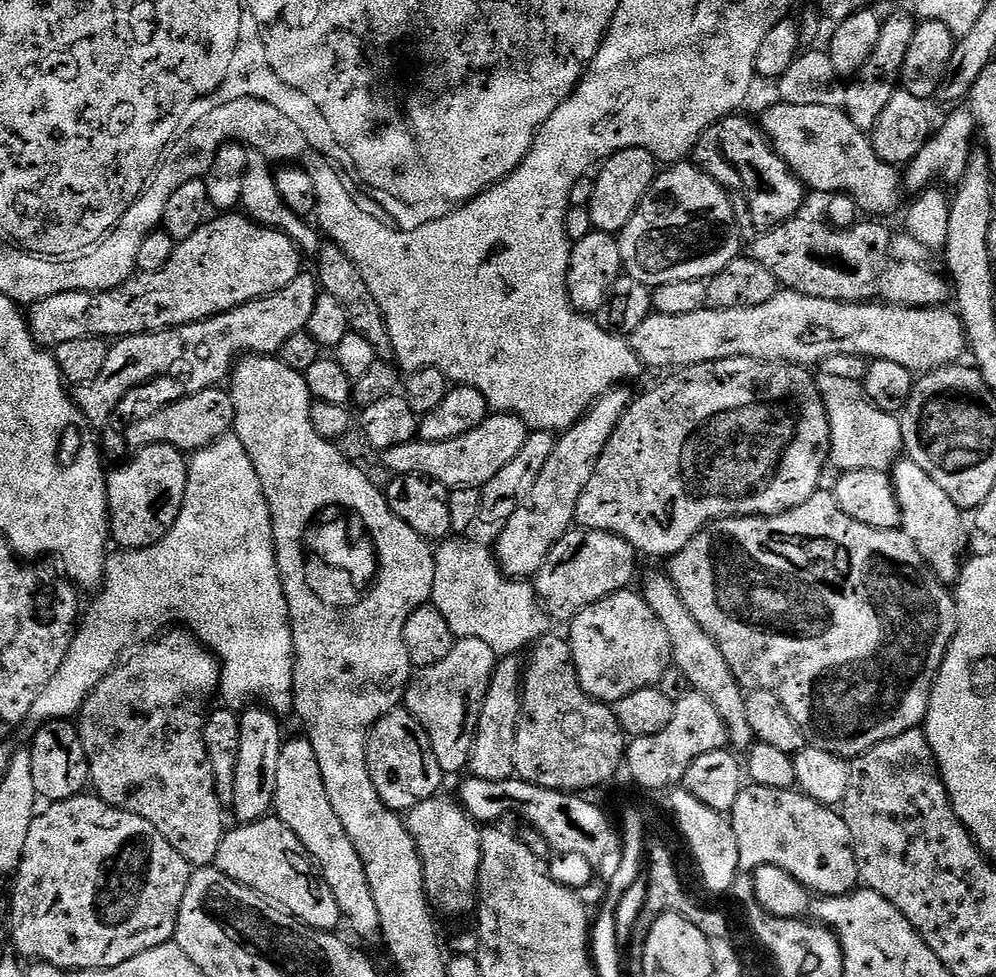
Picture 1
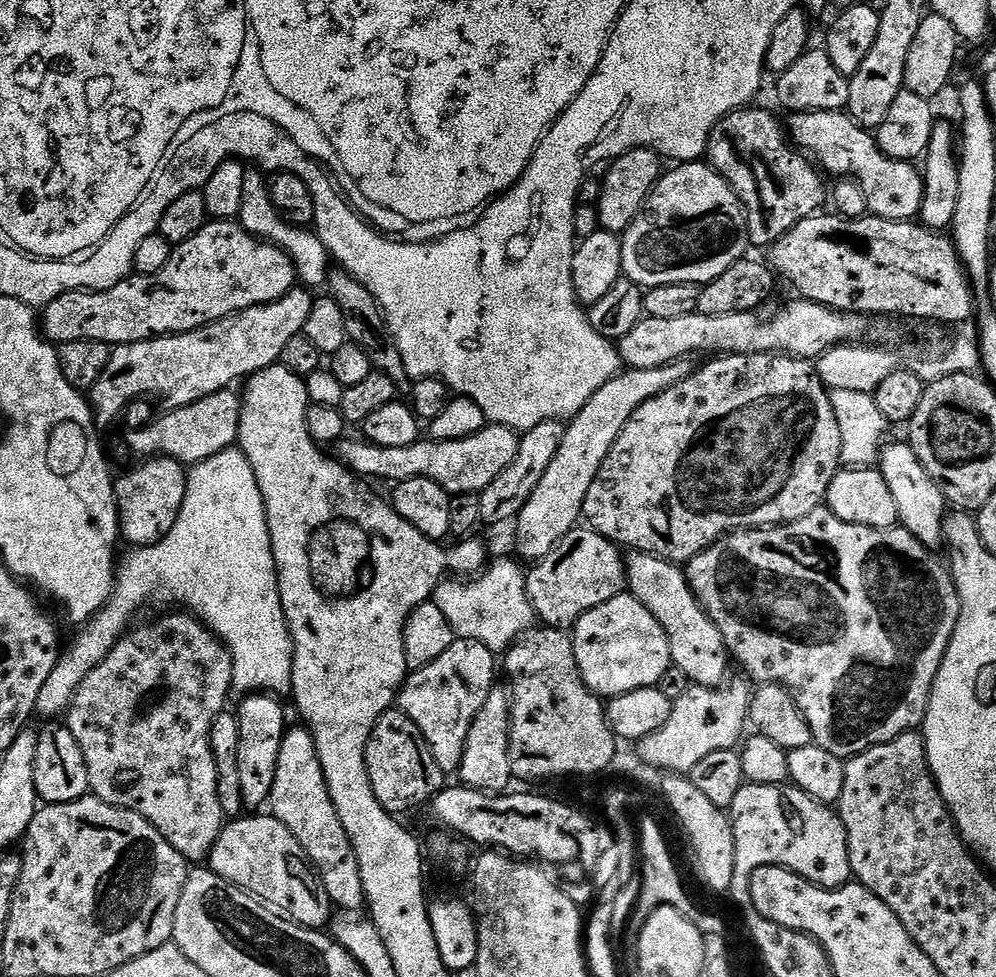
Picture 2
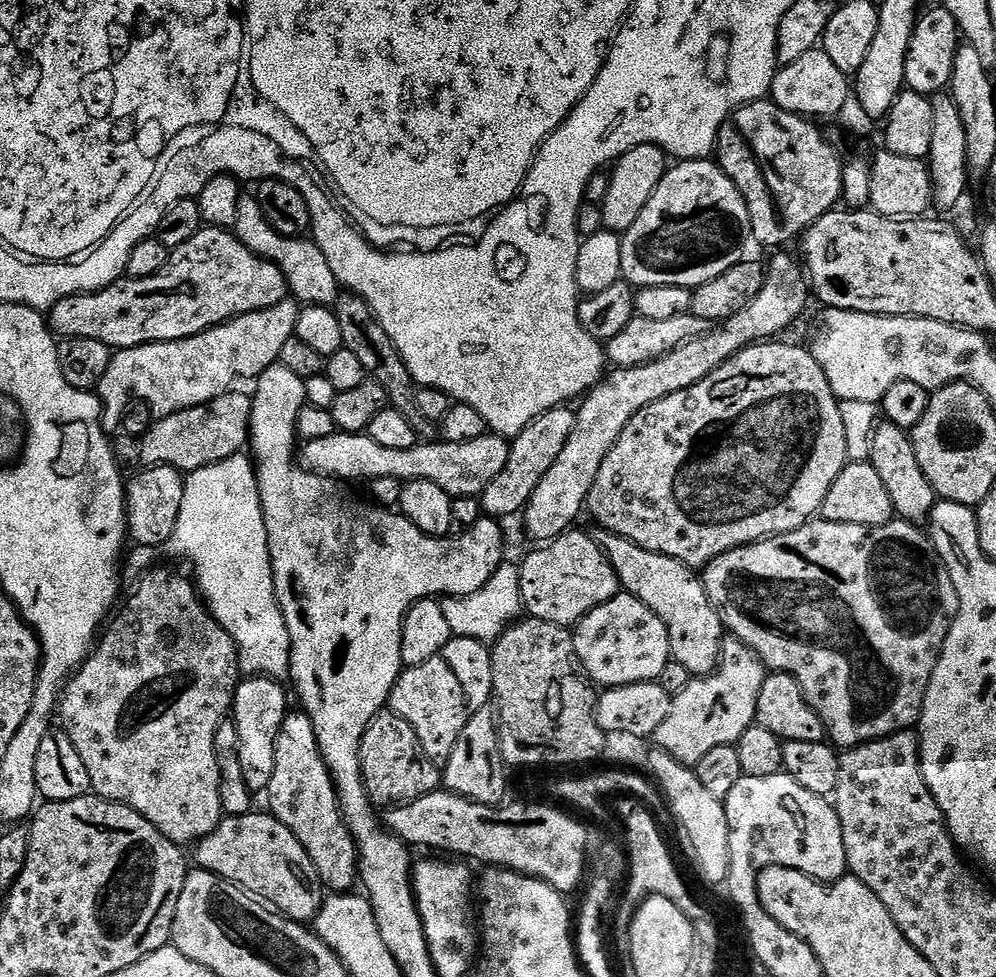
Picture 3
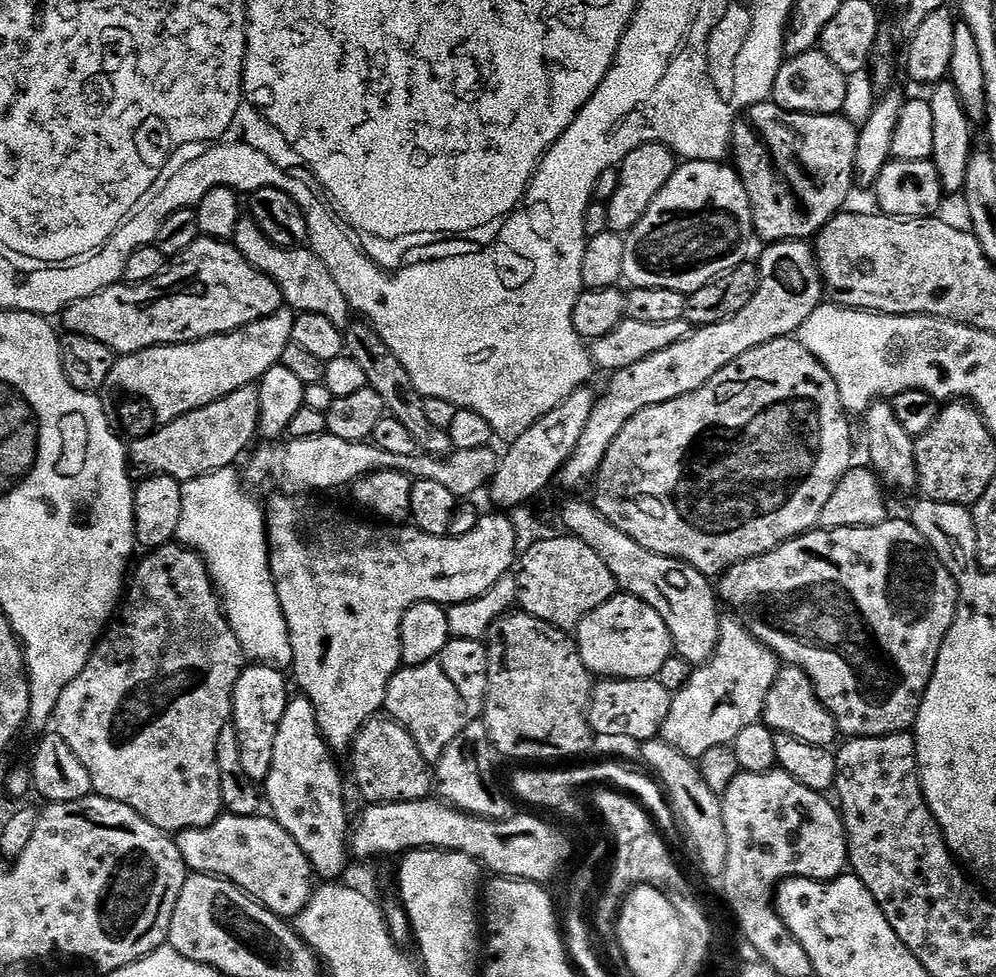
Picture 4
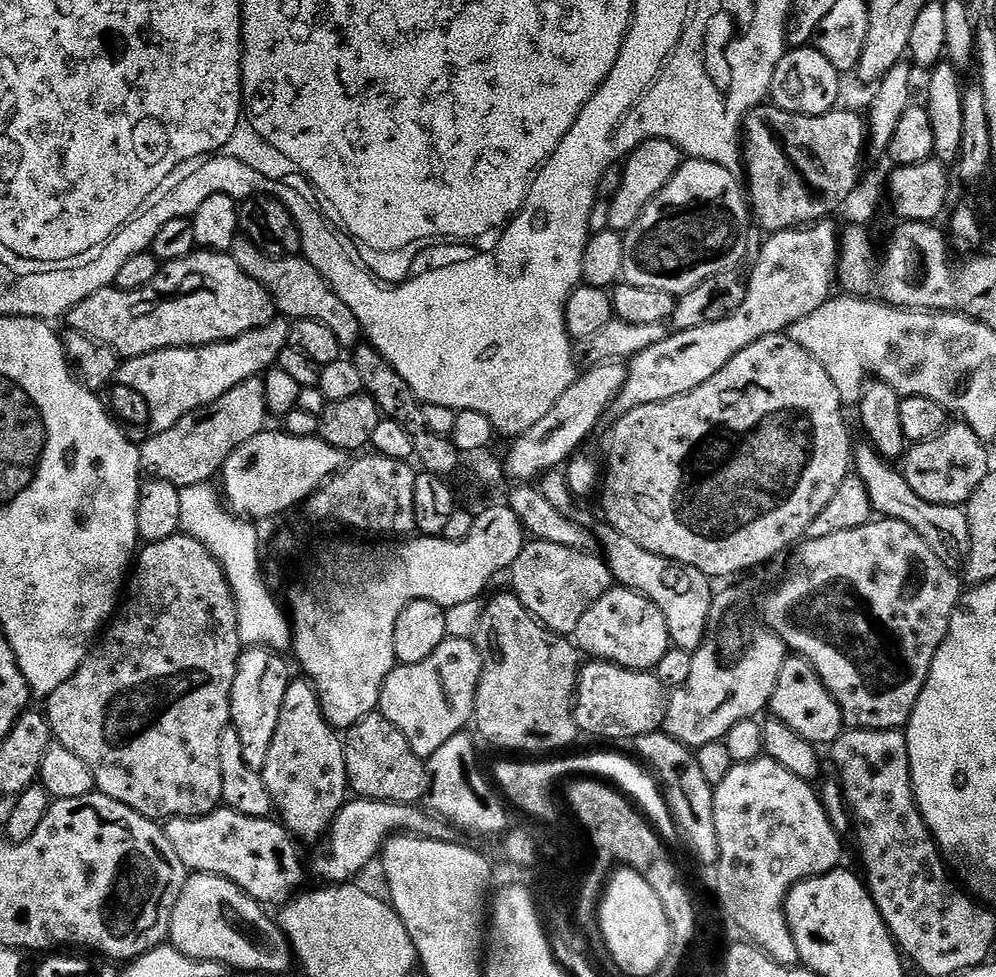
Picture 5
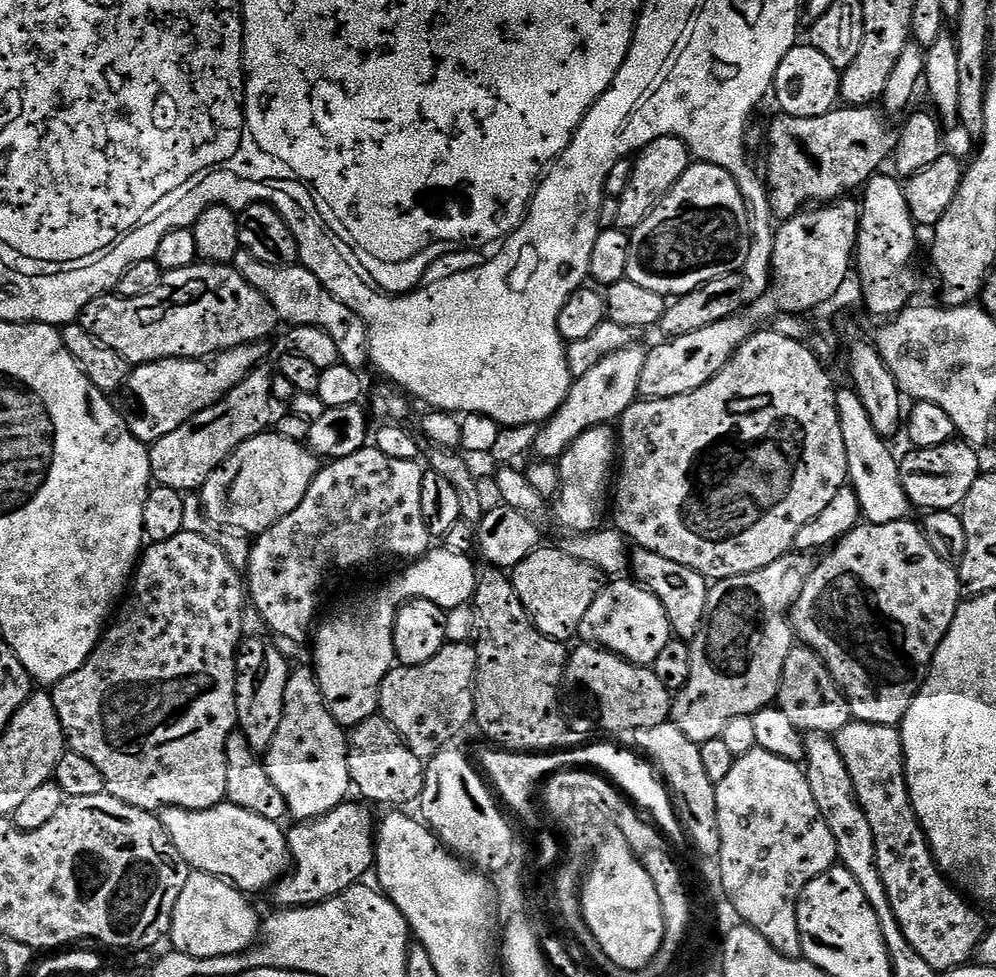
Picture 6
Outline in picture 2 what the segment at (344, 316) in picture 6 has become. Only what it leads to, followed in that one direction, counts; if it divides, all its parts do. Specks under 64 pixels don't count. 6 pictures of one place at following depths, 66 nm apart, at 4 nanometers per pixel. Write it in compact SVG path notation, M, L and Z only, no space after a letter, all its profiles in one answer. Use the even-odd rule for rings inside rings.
M246 171L246 183L242 186L242 210L238 222L251 236L256 236L257 239L264 240L267 244L273 244L285 252L290 262L294 264L297 281L303 287L309 290L320 290L327 285L330 257L326 246L311 227L299 228L284 220L284 215L276 209L270 198L268 180L263 171Z

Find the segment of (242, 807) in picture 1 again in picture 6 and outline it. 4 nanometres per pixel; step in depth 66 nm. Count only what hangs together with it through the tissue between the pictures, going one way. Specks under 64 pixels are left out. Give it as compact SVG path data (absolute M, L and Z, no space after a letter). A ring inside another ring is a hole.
M252 634L241 643L236 662L236 719L238 731L244 735L246 742L258 754L268 751L270 742L274 742L274 734L278 734L278 722L282 722L282 706L286 698L286 682L290 675L288 660L271 644L271 639L263 640L263 635Z

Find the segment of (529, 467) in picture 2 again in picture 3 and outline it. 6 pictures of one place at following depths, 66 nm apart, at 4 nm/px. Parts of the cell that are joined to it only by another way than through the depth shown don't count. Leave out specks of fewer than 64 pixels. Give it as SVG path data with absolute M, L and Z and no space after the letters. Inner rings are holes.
M561 406L542 414L522 434L511 437L508 445L508 457L506 466L502 466L498 478L486 486L478 499L483 515L488 518L501 518L500 516L512 516L523 513L528 507L534 490L538 490L538 482L542 482L546 470L554 466L558 454L562 454L562 446L566 446L566 438L570 438L570 430L574 430L576 413L571 407Z

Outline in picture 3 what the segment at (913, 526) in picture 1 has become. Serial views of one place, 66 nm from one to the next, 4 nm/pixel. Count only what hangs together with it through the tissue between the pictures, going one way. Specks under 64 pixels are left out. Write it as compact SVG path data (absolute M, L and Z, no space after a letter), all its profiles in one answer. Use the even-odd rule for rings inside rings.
M887 422L877 423L872 435L872 455L870 463L878 475L882 477L882 483L890 493L893 513L901 520L909 522L927 521L932 515L932 507L938 502L935 490L930 486L926 474L922 474L922 466L918 466L918 458L914 454L914 446L909 433L903 428Z

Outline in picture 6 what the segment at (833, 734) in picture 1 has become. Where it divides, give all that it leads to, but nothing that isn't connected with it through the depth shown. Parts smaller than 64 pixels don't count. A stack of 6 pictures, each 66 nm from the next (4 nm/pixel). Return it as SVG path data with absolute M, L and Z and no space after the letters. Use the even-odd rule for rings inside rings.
M911 519L899 520L898 522L886 522L885 524L861 523L850 534L846 534L838 543L832 545L831 549L825 551L819 557L820 565L813 567L808 574L808 580L804 583L804 589L796 603L790 609L790 619L795 639L805 648L814 649L818 655L824 659L834 682L842 690L842 694L850 702L853 720L861 720L867 724L877 724L878 726L890 726L895 728L904 723L906 714L914 702L914 698L920 693L921 686L928 676L928 671L932 665L934 654L938 646L942 646L942 638L950 630L954 622L954 614L962 603L962 589L960 586L960 574L955 567L952 568L947 559L930 546L930 542L924 536L924 529L919 523L912 524Z

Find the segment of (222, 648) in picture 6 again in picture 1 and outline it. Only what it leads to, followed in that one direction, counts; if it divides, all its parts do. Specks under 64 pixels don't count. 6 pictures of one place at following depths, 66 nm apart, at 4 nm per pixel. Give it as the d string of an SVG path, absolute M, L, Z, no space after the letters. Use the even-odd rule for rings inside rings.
M169 630L147 644L139 645L132 655L121 659L105 674L80 708L78 727L88 755L91 787L95 795L112 808L146 818L146 822L150 822L150 826L154 826L154 830L158 830L158 834L162 834L193 869L215 865L218 846L222 846L226 831L226 808L216 793L214 770L204 744L204 703L208 696L217 695L220 665L187 630Z

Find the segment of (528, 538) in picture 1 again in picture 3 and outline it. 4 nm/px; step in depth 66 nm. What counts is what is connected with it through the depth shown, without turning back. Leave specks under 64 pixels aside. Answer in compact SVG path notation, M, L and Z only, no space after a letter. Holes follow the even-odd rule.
M784 250L777 251L773 255L776 257L770 262L767 261L764 288L737 316L724 321L722 326L713 327L703 336L696 337L695 340L688 340L670 354L666 354L654 362L633 368L612 368L604 379L599 384L595 384L579 401L578 407L575 409L574 430L570 430L570 438L566 438L566 446L562 446L562 454L558 454L554 466L550 466L550 470L546 470L542 482L538 482L538 490L534 490L528 507L522 513L524 528L534 539L540 540L536 542L558 539L562 533L569 531L575 525L572 523L579 518L580 512L582 516L588 502L590 486L594 486L594 478L598 478L598 470L602 470L602 462L606 462L606 454L610 454L614 442L618 442L622 430L626 430L626 422L630 422L630 418L634 418L634 414L638 414L638 410L650 406L650 402L658 402L678 390L686 390L690 386L702 382L702 378L706 378L714 370L718 370L718 366L722 366L731 356L739 354L743 348L779 337L776 336L779 332L786 331L803 314L804 307L807 306L808 300L810 301L810 281L801 261L797 257L795 260L794 257L787 256L786 253L787 251Z

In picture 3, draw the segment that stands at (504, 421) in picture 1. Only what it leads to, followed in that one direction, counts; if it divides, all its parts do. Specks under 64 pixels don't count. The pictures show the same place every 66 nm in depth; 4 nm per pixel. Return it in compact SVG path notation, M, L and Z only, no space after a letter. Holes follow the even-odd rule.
M336 431L330 438L318 438L317 440L307 441L302 448L302 464L309 472L315 472L317 476L327 476L337 482L348 482L344 480L365 480L365 482L371 482L378 478L394 478L401 482L425 480L426 482L434 482L434 486L442 486L442 490L446 490L446 494L453 498L457 496L479 497L480 493L486 490L486 486L490 486L490 482L494 482L494 478L498 478L499 472L502 471L502 466L506 466L508 445L509 441L505 437L485 434L482 438L474 438L474 442L450 442L449 440L444 440L443 442L418 442L410 450L389 450L386 446L378 446L378 442L374 442L374 438L370 438L367 434Z

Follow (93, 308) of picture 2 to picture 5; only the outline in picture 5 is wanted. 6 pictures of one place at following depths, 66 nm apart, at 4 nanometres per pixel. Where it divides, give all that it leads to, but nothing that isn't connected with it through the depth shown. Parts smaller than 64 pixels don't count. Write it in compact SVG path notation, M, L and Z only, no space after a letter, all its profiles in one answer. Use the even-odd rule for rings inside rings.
M195 250L188 256L165 263L160 273L146 286L133 292L109 286L90 294L66 313L67 327L78 334L86 334L99 344L115 350L121 358L141 356L167 348L197 348L207 344L217 344L223 340L233 340L258 326L266 326L277 319L276 303L272 295L264 289L234 258L226 252Z

